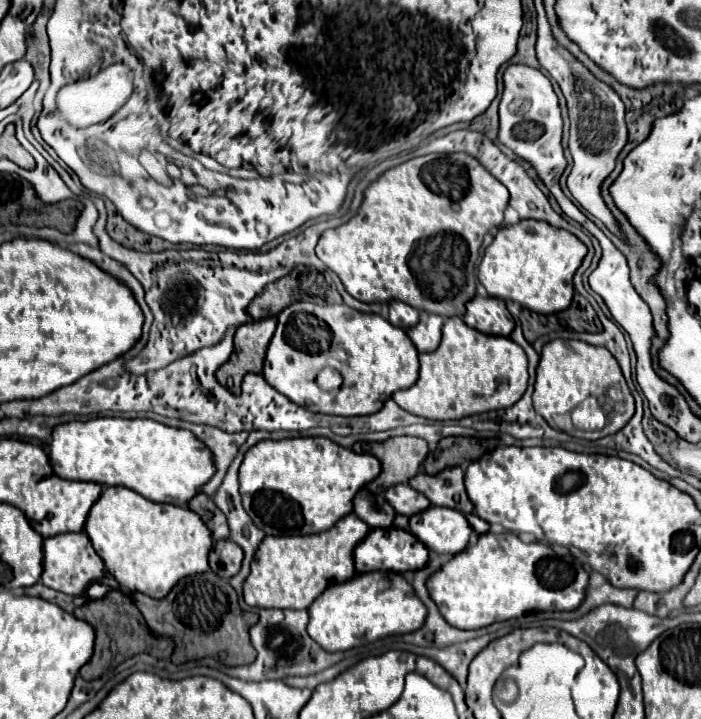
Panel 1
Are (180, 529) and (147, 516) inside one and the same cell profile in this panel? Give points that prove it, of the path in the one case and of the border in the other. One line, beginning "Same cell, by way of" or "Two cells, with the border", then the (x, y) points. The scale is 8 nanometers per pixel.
Same cell, by way of (152, 526)

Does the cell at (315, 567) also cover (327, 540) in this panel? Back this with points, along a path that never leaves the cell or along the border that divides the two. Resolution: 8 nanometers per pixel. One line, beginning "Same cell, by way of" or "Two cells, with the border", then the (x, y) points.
Same cell, by way of (324, 553)

